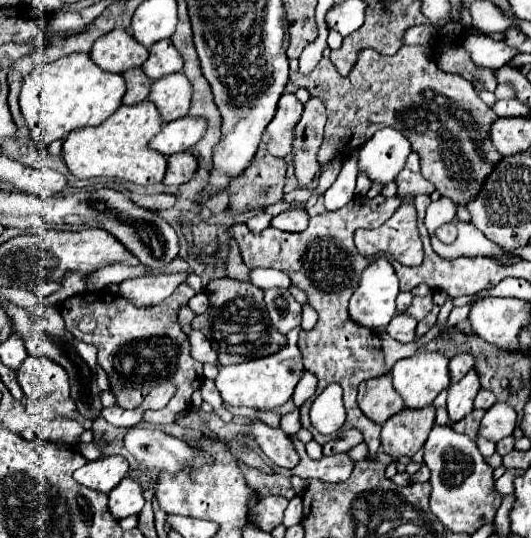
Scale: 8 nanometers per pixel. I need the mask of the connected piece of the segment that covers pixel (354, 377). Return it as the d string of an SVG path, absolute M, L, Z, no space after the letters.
M376 197L376 199L354 199L342 209L334 213L322 213L310 219L310 225L302 233L286 233L278 231L274 227L268 227L266 231L254 235L246 225L234 225L230 229L232 237L240 245L242 259L248 267L274 267L290 275L292 283L308 293L310 305L320 315L318 325L312 331L302 331L298 337L298 347L302 353L304 367L318 377L318 389L316 395L320 395L330 383L338 383L344 389L344 407L346 407L346 423L342 429L358 427L364 435L364 443L368 445L368 457L374 459L380 447L380 425L372 423L358 407L356 403L356 391L358 385L364 379L382 377L390 371L384 363L382 353L382 341L380 337L362 327L352 323L348 315L348 299L358 287L360 273L368 263L372 263L370 257L362 257L354 245L354 231L356 229L376 229L388 221L396 209L404 203L402 197Z

